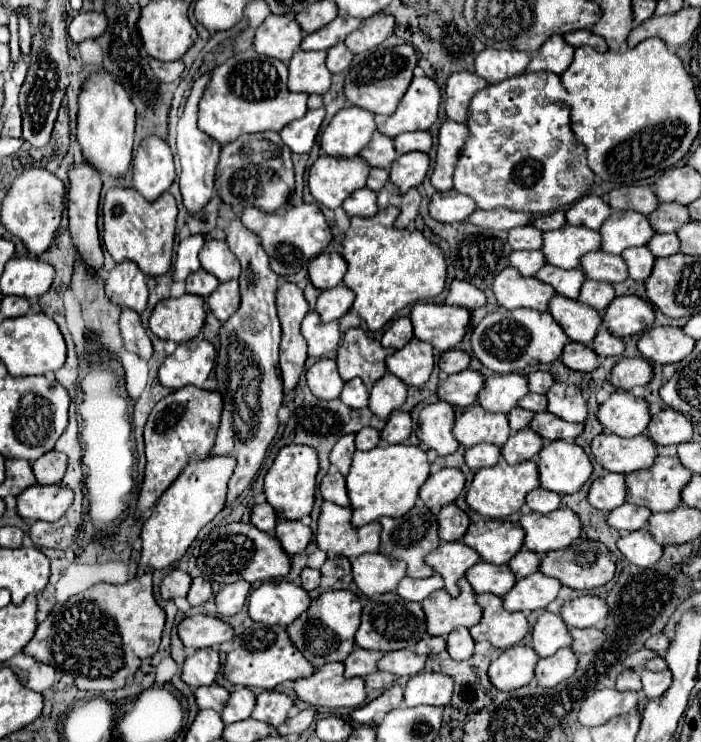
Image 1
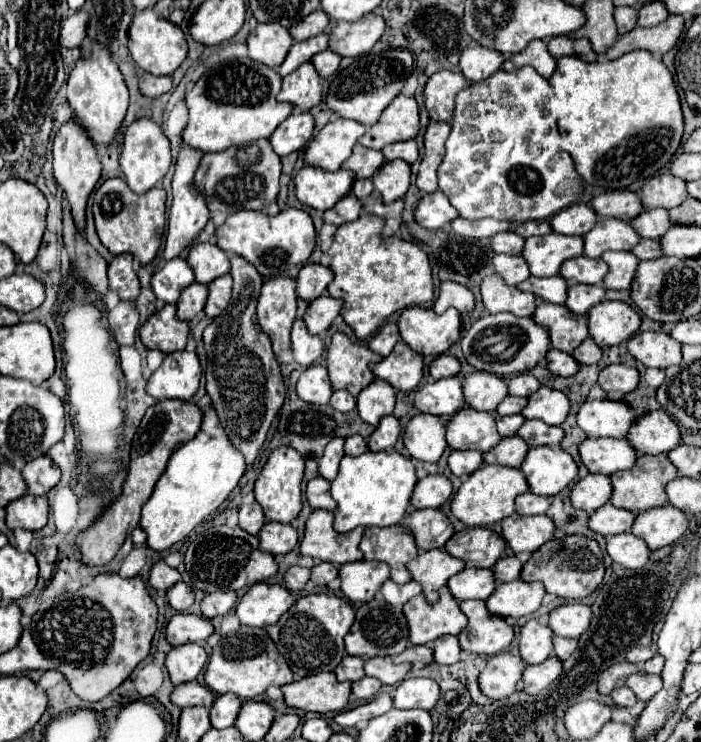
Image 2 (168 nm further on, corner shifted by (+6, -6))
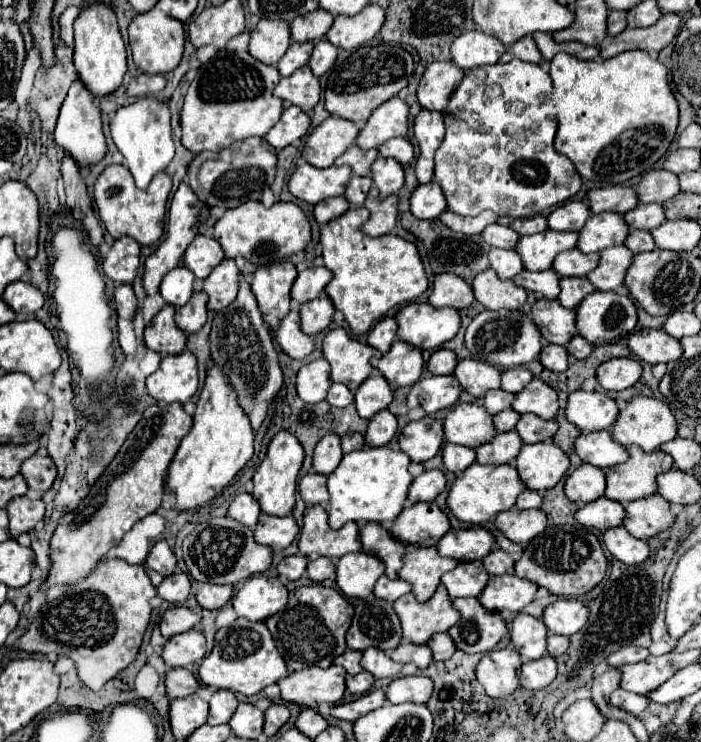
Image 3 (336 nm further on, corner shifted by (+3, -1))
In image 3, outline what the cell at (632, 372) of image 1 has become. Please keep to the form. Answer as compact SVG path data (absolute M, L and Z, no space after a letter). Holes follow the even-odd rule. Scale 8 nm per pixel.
M631 357L607 359L597 367L597 381L603 389L623 391L633 387L641 377L641 363Z

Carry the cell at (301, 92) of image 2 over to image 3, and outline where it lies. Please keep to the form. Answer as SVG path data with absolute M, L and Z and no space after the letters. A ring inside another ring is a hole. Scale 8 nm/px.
M303 65L293 75L283 77L279 81L279 85L275 87L275 97L289 101L291 105L297 105L307 113L319 103L319 97L321 97L319 79L311 73L307 65Z

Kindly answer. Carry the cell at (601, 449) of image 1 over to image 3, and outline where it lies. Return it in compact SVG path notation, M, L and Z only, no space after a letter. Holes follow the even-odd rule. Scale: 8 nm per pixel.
M593 431L587 435L579 435L575 439L575 451L583 459L583 463L591 463L601 469L623 463L629 457L627 449L615 443L609 431Z

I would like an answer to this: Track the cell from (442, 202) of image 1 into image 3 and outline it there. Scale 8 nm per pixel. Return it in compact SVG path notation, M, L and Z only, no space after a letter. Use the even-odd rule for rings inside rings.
M437 181L419 185L409 197L409 209L417 219L437 219L447 209L445 195Z

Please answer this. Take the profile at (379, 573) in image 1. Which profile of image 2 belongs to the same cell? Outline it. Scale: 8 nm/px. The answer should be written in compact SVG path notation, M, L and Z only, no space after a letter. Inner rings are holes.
M358 560L340 568L340 588L350 602L368 602L376 596L376 592L380 592L388 578L390 566L386 566L386 562Z

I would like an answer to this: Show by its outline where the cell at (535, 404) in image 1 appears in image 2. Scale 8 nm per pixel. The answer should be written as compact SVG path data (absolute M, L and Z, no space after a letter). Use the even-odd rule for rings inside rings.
M508 396L498 404L498 414L500 416L508 416L508 414L518 414L520 410L524 410L528 398L518 398L518 396Z

